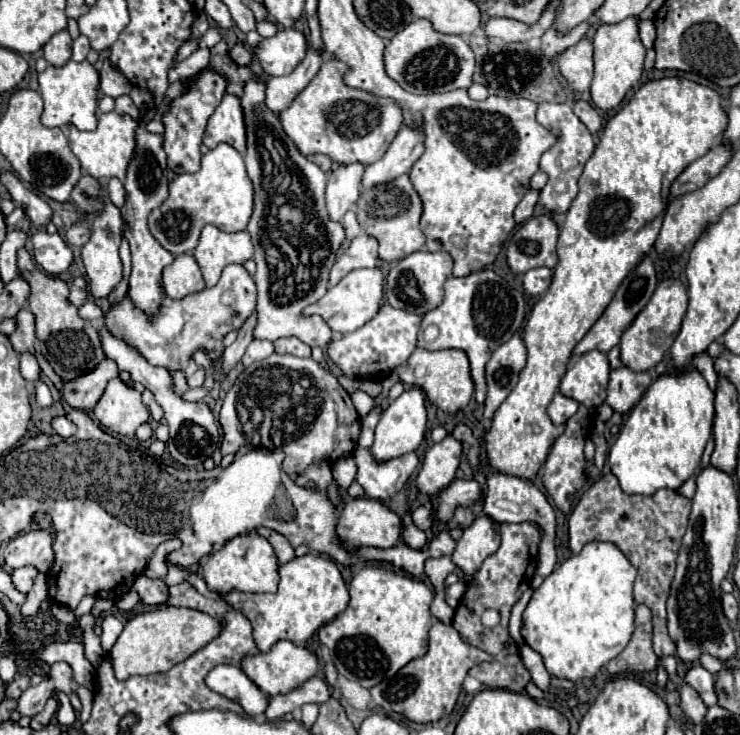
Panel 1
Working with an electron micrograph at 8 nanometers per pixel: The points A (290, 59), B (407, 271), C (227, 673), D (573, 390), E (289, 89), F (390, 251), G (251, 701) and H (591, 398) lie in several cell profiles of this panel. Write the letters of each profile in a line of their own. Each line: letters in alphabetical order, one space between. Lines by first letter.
A
B
C G
D H
E
F

